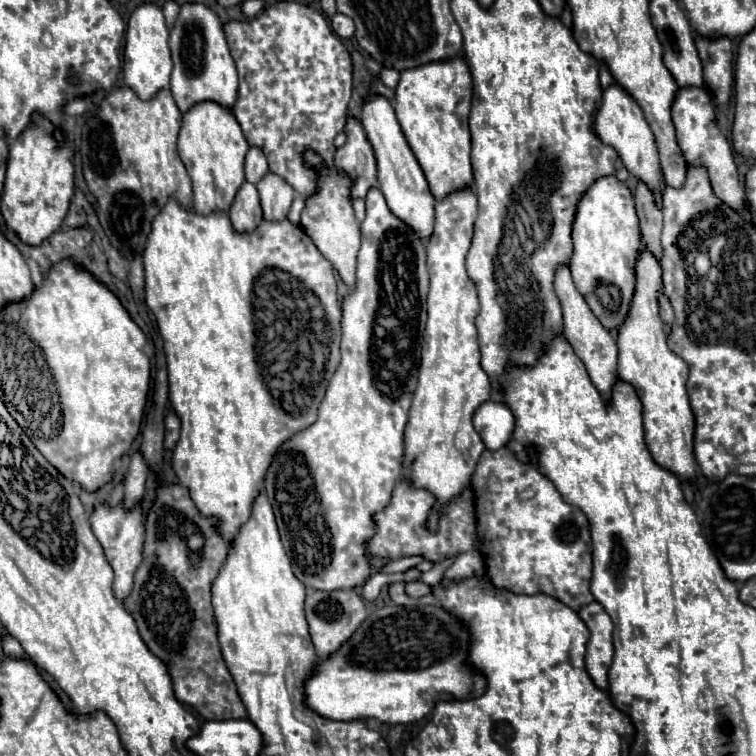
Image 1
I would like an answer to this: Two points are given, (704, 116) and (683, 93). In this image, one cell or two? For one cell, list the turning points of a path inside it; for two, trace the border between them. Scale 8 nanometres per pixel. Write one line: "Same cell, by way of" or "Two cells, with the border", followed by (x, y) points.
Same cell, by way of (685, 104)

